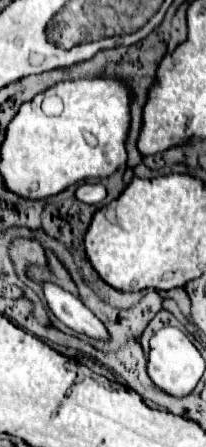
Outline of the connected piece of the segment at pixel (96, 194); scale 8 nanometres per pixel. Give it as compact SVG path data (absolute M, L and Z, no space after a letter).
M96 182L96 184L80 184L76 190L76 198L82 200L84 204L100 204L106 198L106 188L104 184Z

